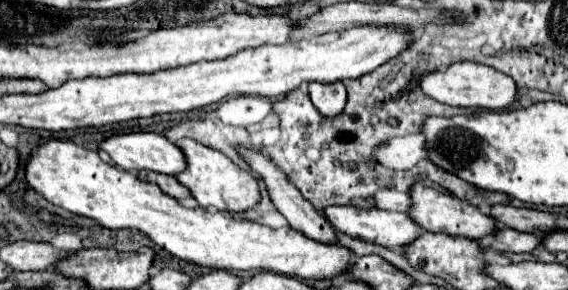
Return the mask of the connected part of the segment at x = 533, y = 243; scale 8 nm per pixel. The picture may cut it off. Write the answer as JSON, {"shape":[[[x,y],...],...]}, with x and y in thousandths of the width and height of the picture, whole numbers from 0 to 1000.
{"shape":[[[879,786],[875,793],[875,828],[868,841],[868,855],[875,855],[879,869],[910,869],[910,862],[942,862],[956,841],[956,821],[952,814],[942,814],[942,807],[928,807],[928,800],[914,800],[914,793],[903,793],[903,786]]]}

